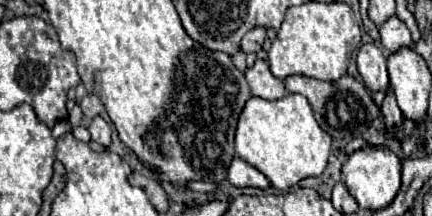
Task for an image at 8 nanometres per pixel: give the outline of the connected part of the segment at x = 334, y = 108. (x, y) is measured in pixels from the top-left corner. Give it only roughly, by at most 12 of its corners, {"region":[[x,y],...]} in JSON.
{"region":[[344,75],[332,83],[286,79],[310,101],[334,139],[360,137],[382,115],[368,89]]}

